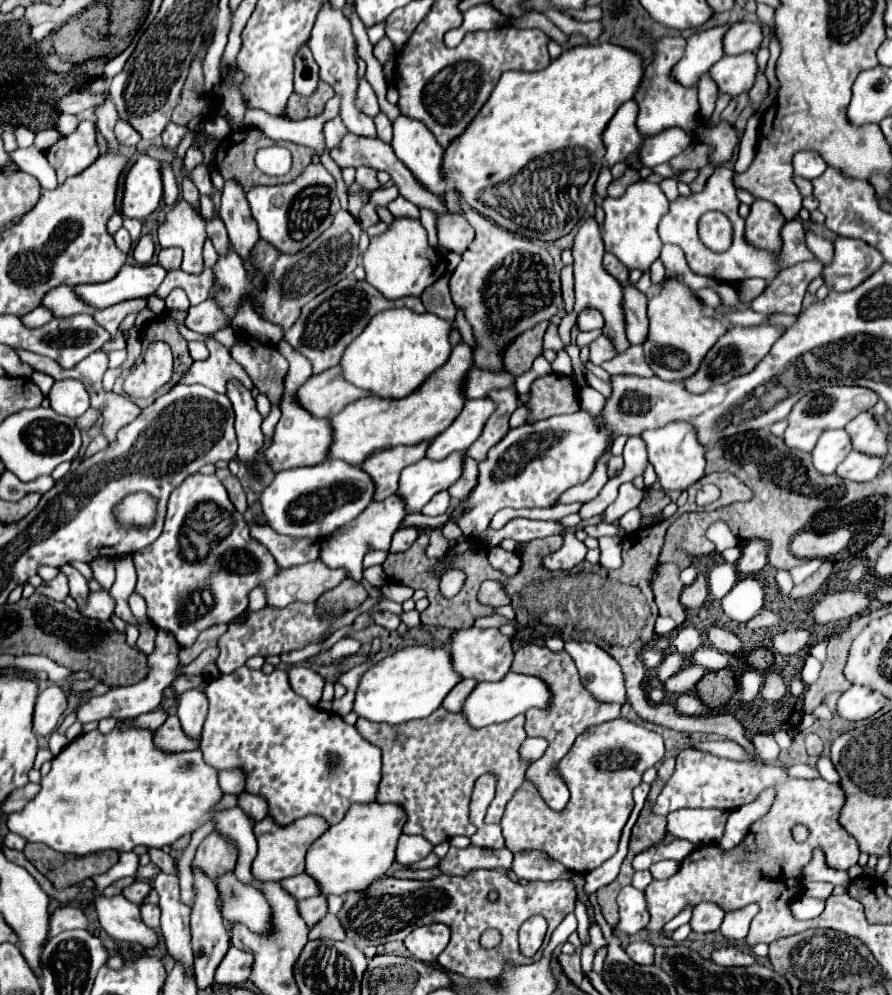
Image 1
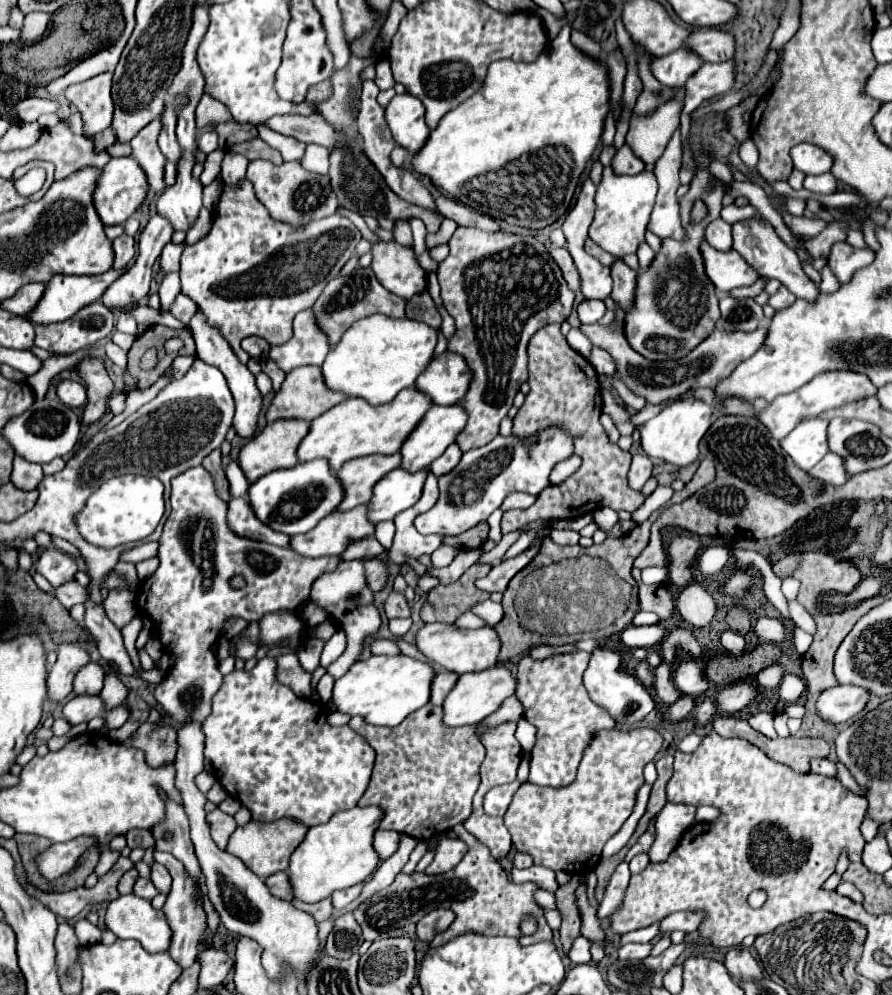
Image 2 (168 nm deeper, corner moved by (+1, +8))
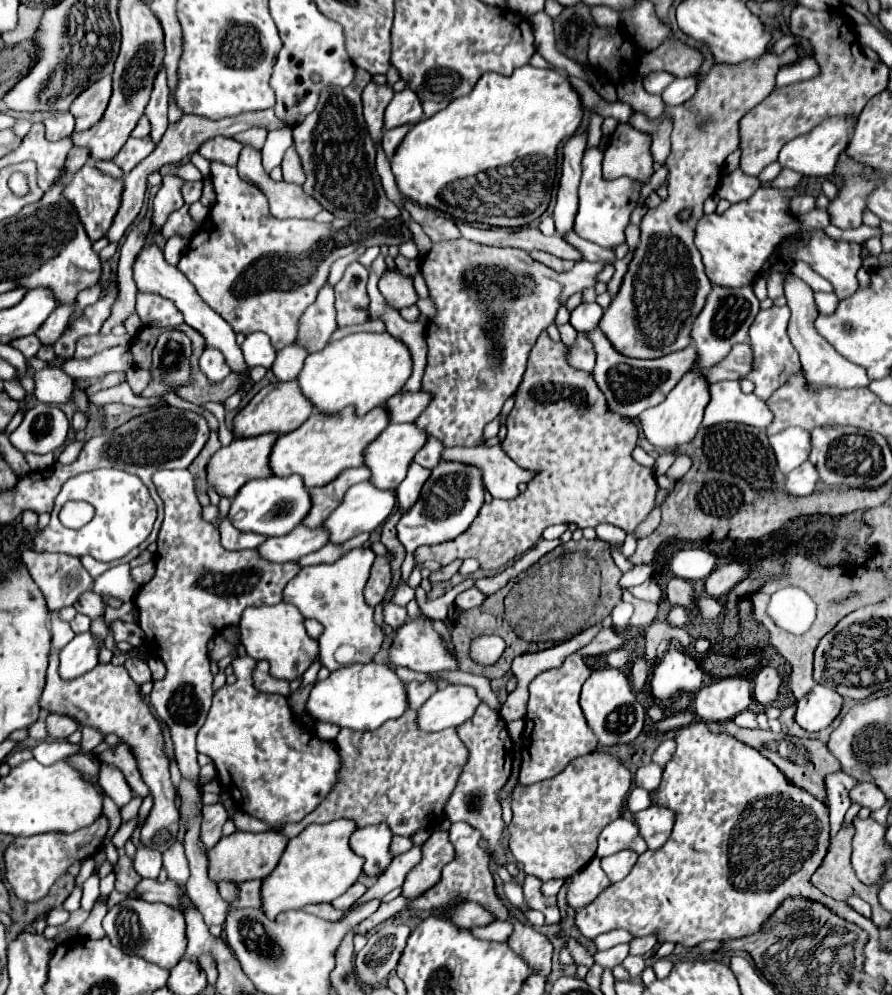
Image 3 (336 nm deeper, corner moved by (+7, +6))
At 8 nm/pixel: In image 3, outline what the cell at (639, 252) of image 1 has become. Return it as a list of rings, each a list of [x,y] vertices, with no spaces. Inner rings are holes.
[[[588,148],[582,158],[582,180],[578,186],[578,212],[574,218],[574,232],[602,248],[616,248],[624,244],[624,228],[630,222],[630,214],[638,202],[640,186],[628,178],[604,180],[602,178],[603,152],[600,148]]]

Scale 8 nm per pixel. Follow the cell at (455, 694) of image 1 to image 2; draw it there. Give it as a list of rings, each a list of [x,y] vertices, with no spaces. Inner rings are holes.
[[[440,672],[434,682],[432,682],[432,696],[430,696],[430,702],[434,706],[442,706],[448,692],[454,688],[454,684],[458,682],[458,674],[456,672]]]

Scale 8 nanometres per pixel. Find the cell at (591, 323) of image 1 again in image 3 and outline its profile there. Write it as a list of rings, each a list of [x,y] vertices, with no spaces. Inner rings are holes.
[[[582,302],[580,306],[576,306],[572,312],[570,312],[570,324],[578,330],[578,332],[590,332],[598,326],[600,318],[602,318],[604,310],[594,302],[594,304],[588,304],[588,302]]]

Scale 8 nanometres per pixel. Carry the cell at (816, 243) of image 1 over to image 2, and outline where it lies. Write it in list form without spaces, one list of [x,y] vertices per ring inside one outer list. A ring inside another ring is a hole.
[[[828,264],[820,270],[820,274],[822,274],[822,284],[820,284],[820,288],[822,288],[824,292],[834,292],[834,290],[840,288],[838,278],[832,274],[832,270],[828,268]]]

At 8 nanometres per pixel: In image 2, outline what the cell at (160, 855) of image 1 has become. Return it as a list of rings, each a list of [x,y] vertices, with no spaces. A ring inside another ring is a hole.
[[[154,850],[154,860],[156,860],[158,864],[166,866],[166,870],[168,870],[170,876],[172,876],[172,890],[170,890],[168,900],[166,900],[166,904],[164,904],[164,914],[166,914],[166,918],[170,920],[170,928],[172,928],[172,932],[174,932],[172,944],[170,944],[170,950],[168,950],[168,952],[170,952],[170,958],[172,958],[176,964],[180,964],[182,968],[190,968],[190,964],[192,964],[192,960],[194,960],[196,942],[198,942],[198,938],[200,938],[200,934],[202,934],[202,930],[204,930],[204,926],[206,926],[206,914],[204,914],[204,910],[202,910],[200,906],[196,906],[194,900],[192,900],[192,894],[194,894],[194,888],[192,888],[192,886],[194,886],[194,884],[190,882],[190,878],[188,878],[184,866],[182,866],[174,856],[170,856],[168,852],[160,852],[160,850]]]

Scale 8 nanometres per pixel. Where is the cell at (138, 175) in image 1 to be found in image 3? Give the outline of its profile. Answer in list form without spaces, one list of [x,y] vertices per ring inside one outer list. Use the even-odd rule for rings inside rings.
[[[82,166],[74,176],[72,180],[64,186],[64,198],[76,208],[78,212],[78,218],[88,234],[88,238],[92,242],[100,240],[106,230],[110,228],[112,224],[112,218],[116,214],[116,208],[120,208],[120,192],[122,192],[122,182],[120,180],[114,180],[106,174],[102,174],[98,168],[94,166]]]

